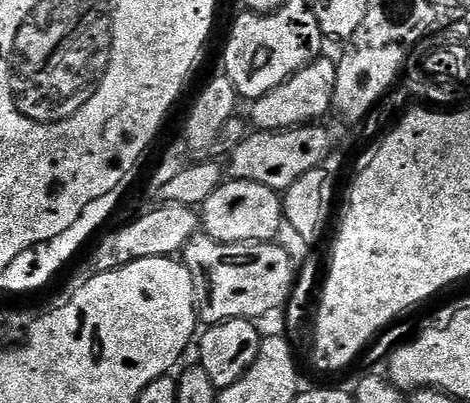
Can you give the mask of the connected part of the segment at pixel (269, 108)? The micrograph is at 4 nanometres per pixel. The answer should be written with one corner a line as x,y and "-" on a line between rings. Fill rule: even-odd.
318,58
311,61
306,68
287,78
287,82
263,94
263,98
252,101
252,127
263,132
286,132
289,128
301,128
304,124
321,122
321,119
333,108
337,81
336,63
332,59
330,61
325,59

